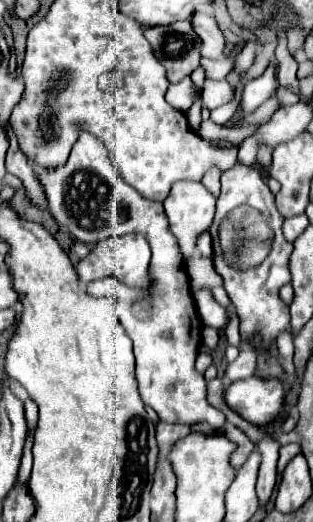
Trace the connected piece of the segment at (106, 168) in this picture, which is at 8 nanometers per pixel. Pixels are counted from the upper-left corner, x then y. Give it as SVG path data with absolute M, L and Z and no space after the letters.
M82 134L72 148L72 154L68 162L62 168L56 170L40 170L36 168L38 178L44 186L44 194L48 198L48 210L56 218L60 226L68 226L68 230L78 238L80 242L94 244L100 240L106 240L110 236L122 236L130 232L140 232L148 238L152 248L152 262L150 262L150 274L154 276L154 282L148 290L144 288L128 288L126 284L118 282L118 278L105 277L88 284L86 292L94 298L110 298L116 310L116 318L122 324L128 338L134 342L134 356L136 356L136 380L142 394L142 400L146 406L156 410L162 422L178 422L178 424L196 424L196 422L208 422L212 428L222 428L226 418L224 414L210 406L206 400L206 380L202 374L196 372L194 362L198 356L200 340L202 340L202 322L196 314L196 304L190 292L190 278L186 274L186 266L182 262L182 256L176 246L176 238L168 230L168 218L164 212L164 206L160 202L148 200L140 196L132 186L124 182L120 172L112 166L106 146L92 134Z

